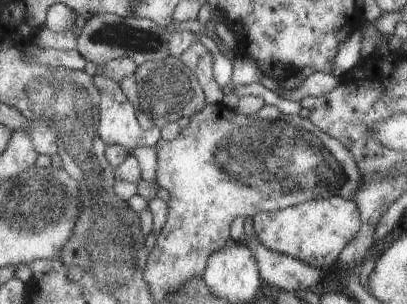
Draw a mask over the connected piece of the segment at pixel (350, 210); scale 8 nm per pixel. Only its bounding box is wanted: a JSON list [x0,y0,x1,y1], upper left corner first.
[253,196,361,271]

